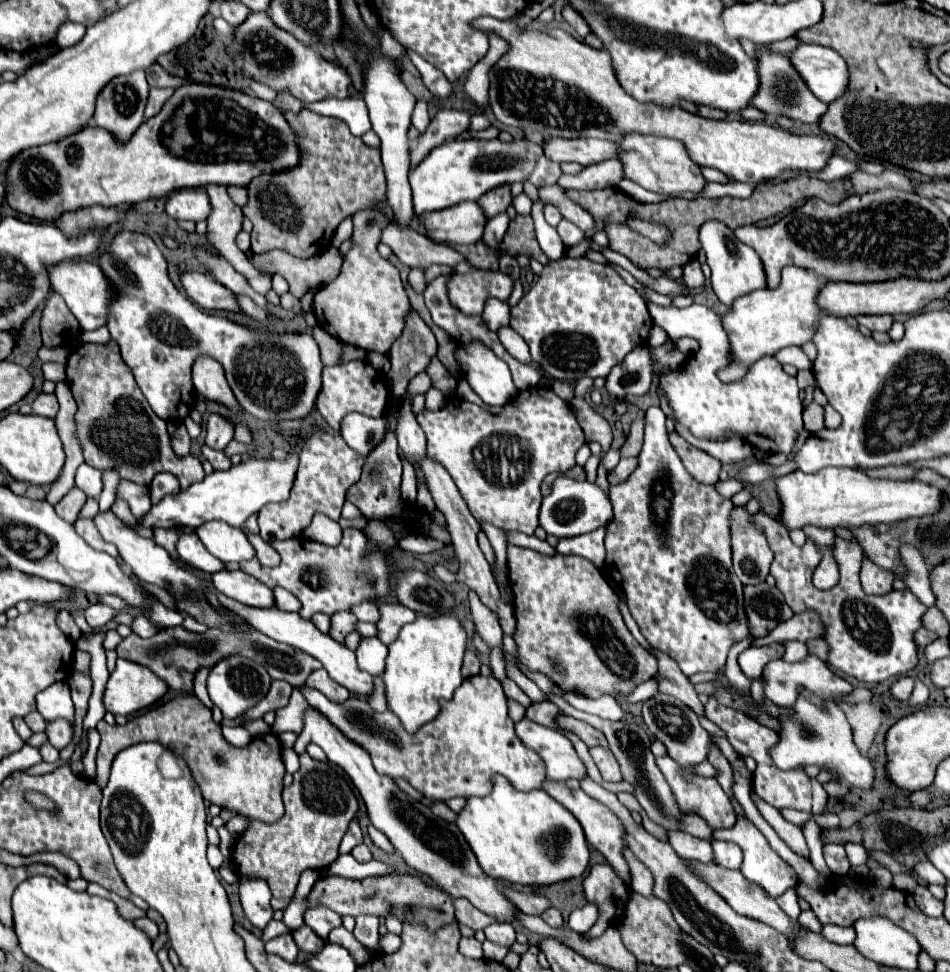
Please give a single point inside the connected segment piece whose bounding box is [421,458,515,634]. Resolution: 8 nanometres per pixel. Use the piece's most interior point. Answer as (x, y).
(474, 570)

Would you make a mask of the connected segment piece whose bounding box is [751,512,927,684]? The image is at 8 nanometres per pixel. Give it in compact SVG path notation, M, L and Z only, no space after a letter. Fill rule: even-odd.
M757 512L751 516L751 524L761 530L775 554L771 574L777 580L777 588L783 592L787 604L795 614L813 610L819 614L825 630L825 642L829 644L829 664L847 676L865 684L879 684L889 678L907 674L917 664L917 644L913 640L915 630L921 628L921 616L927 608L917 600L911 590L893 590L889 596L867 596L859 584L859 568L863 550L843 538L835 542L835 558L839 560L841 580L831 590L817 590L811 584L811 572L819 564L819 552L807 538L803 548L797 548L787 530L771 516Z

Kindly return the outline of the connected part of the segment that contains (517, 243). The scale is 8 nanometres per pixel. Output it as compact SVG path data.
M515 216L511 220L501 248L503 248L503 252L507 252L511 256L525 254L525 256L537 258L541 264L547 264L547 256L541 252L541 248L537 244L531 216Z

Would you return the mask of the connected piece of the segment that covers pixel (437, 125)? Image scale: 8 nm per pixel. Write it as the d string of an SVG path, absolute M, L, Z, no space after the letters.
M463 110L437 112L435 118L431 120L429 128L417 138L417 142L409 150L411 166L415 168L419 164L419 160L423 160L423 156L427 156L427 152L431 152L431 148L435 148L451 138L457 138L461 132L465 132L469 126L469 116L471 114L463 112Z

